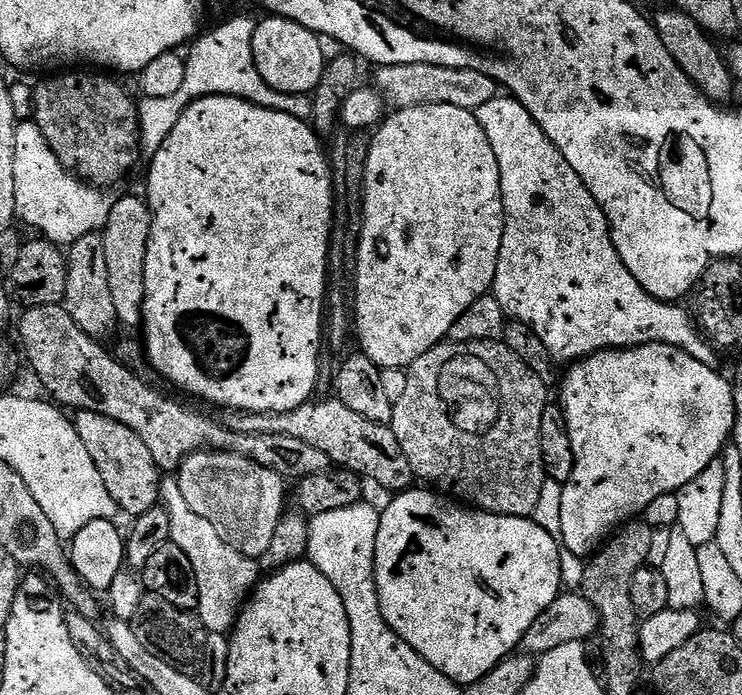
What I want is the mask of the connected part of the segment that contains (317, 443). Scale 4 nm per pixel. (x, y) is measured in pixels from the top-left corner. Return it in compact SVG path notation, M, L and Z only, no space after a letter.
M318 400L289 412L233 411L229 415L232 417L226 420L226 427L238 434L287 434L289 438L299 438L309 446L322 450L322 454L326 454L335 467L355 472L365 481L373 480L388 494L407 492L413 487L412 467L410 462L406 462L406 454L402 454L402 446L398 446L398 438L389 425L362 418L362 414L350 410L350 406L341 400Z

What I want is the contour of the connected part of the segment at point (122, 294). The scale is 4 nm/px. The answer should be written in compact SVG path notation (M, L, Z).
M124 196L113 203L108 221L103 226L104 249L106 250L106 267L110 274L110 294L114 298L114 310L118 310L118 318L123 327L141 327L144 319L144 298L146 296L146 250L150 242L150 226L152 211L148 208L147 199L136 196Z

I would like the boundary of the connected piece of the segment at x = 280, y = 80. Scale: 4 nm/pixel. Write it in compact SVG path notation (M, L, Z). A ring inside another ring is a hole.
M268 14L263 18L265 20L261 19L257 23L252 35L254 66L258 74L262 74L266 86L274 86L274 90L282 90L282 94L312 94L322 80L326 65L322 58L322 50L318 46L320 36L306 26L281 16Z

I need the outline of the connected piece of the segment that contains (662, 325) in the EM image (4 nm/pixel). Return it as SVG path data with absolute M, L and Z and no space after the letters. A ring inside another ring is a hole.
M498 94L490 102L484 103L479 111L482 114L478 115L478 126L482 126L486 138L490 138L490 146L494 146L494 158L498 158L498 170L500 171L504 233L502 234L502 250L498 254L498 270L494 274L490 292L496 297L496 301L502 306L504 313L513 320L520 320L524 324L528 324L530 330L534 330L534 334L538 334L538 338L542 338L542 346L546 346L546 350L550 350L550 354L557 361L575 362L583 360L585 356L592 356L595 352L606 352L609 348L637 348L639 344L669 344L698 358L698 362L715 365L717 353L707 339L702 338L693 317L687 311L684 313L680 309L679 303L654 298L640 285L638 278L634 278L634 274L630 274L630 270L626 270L612 241L612 232L608 228L608 219L605 218L603 210L590 194L590 190L586 190L582 178L578 178L578 174L574 174L574 170L570 170L570 162L566 162L566 158L562 158L558 146L554 146L554 142L550 142L550 138L546 138L542 126L538 126L538 122L534 122L530 110L526 110L526 106L522 106L520 100L512 99L511 95Z

